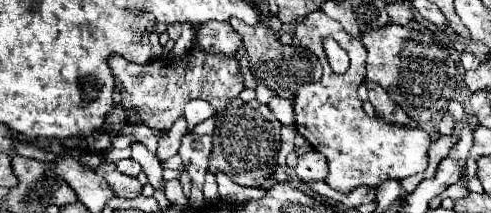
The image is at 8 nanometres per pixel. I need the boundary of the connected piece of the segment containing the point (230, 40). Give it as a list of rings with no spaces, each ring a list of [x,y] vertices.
[[[204,22],[196,30],[196,46],[212,56],[236,56],[244,48],[244,40],[230,22]]]

